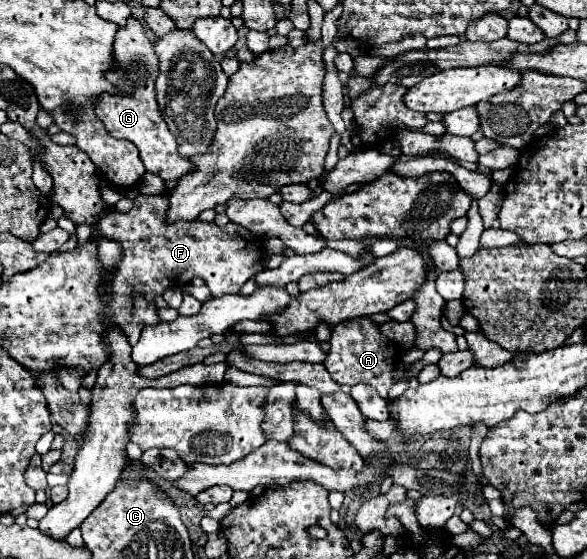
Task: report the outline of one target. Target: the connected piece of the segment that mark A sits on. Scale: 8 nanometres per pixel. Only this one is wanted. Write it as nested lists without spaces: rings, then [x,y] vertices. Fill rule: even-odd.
[[[359,317],[353,321],[343,321],[331,329],[331,349],[325,359],[325,367],[331,373],[331,377],[341,385],[371,385],[379,391],[381,397],[387,397],[389,387],[393,385],[391,371],[399,359],[399,347],[397,343],[389,341],[379,333],[377,323],[373,323],[369,317]]]

